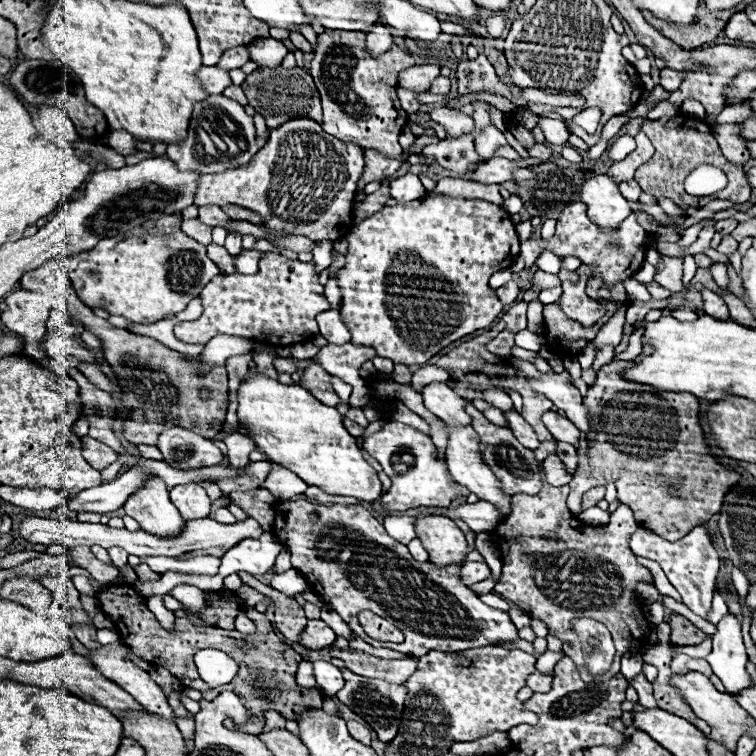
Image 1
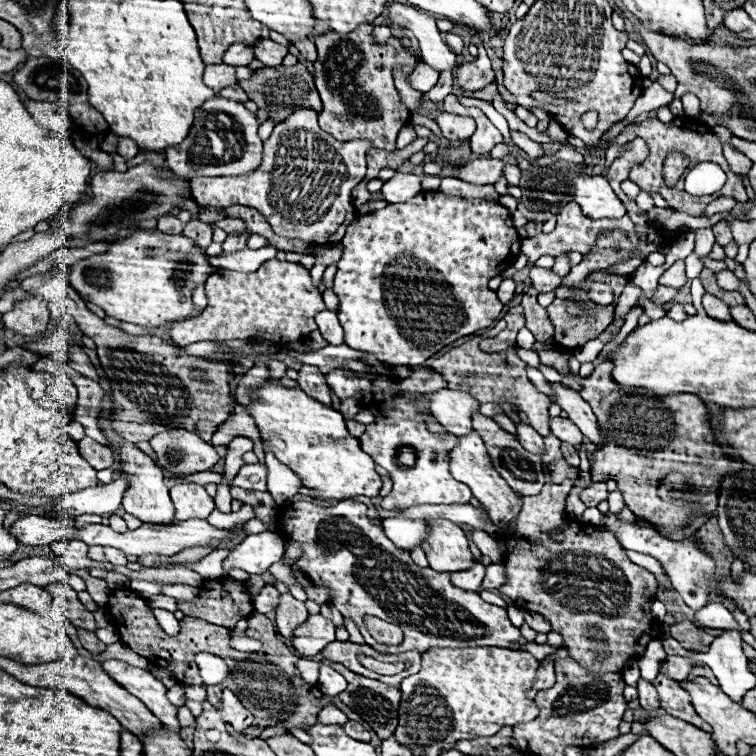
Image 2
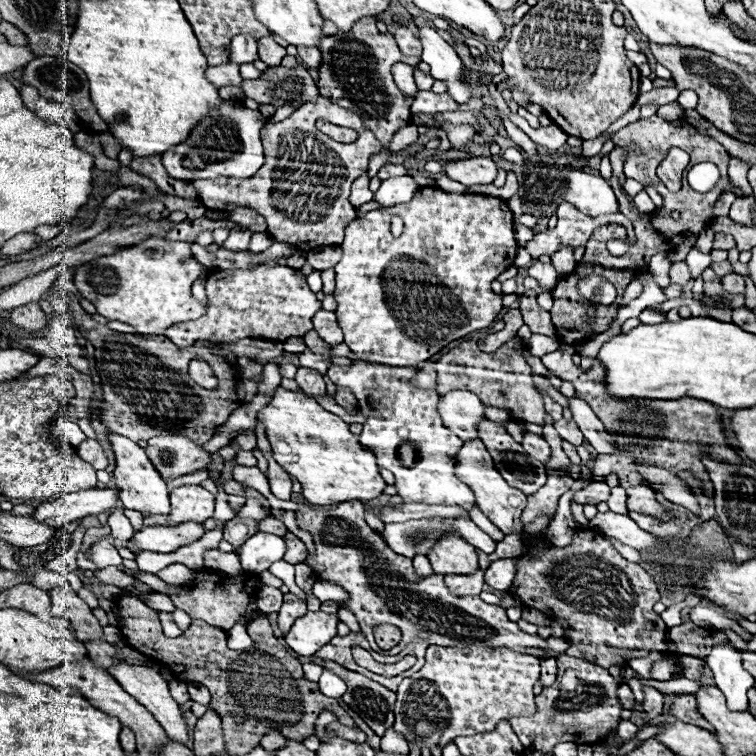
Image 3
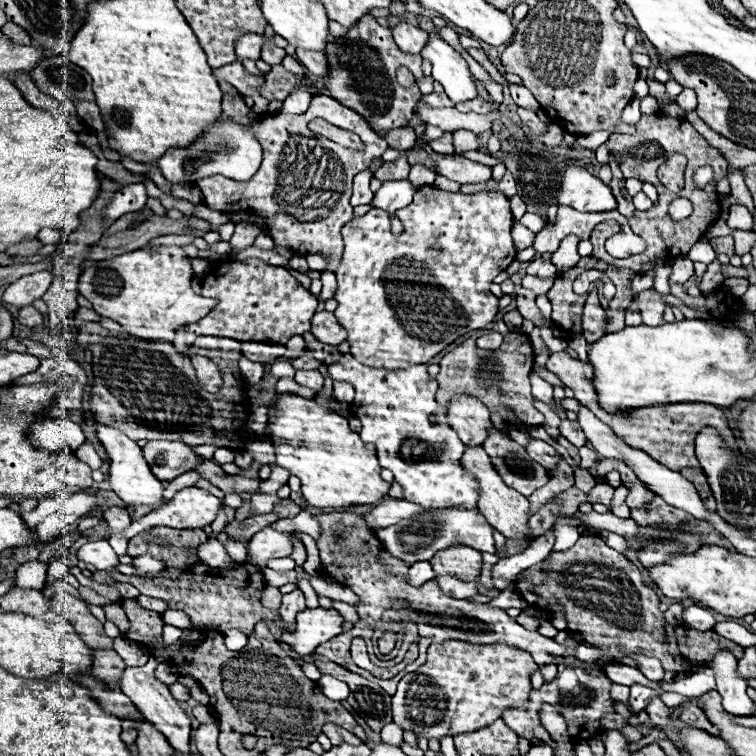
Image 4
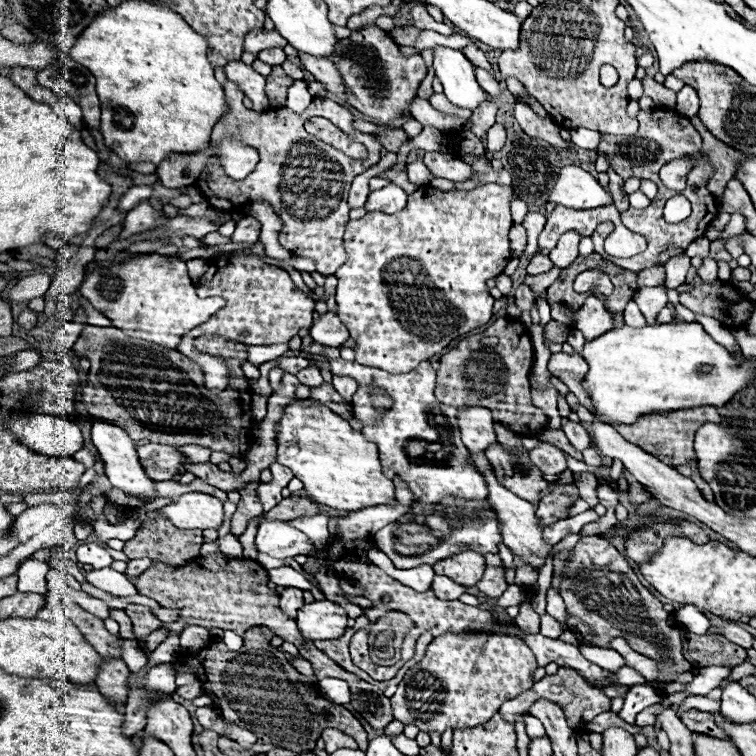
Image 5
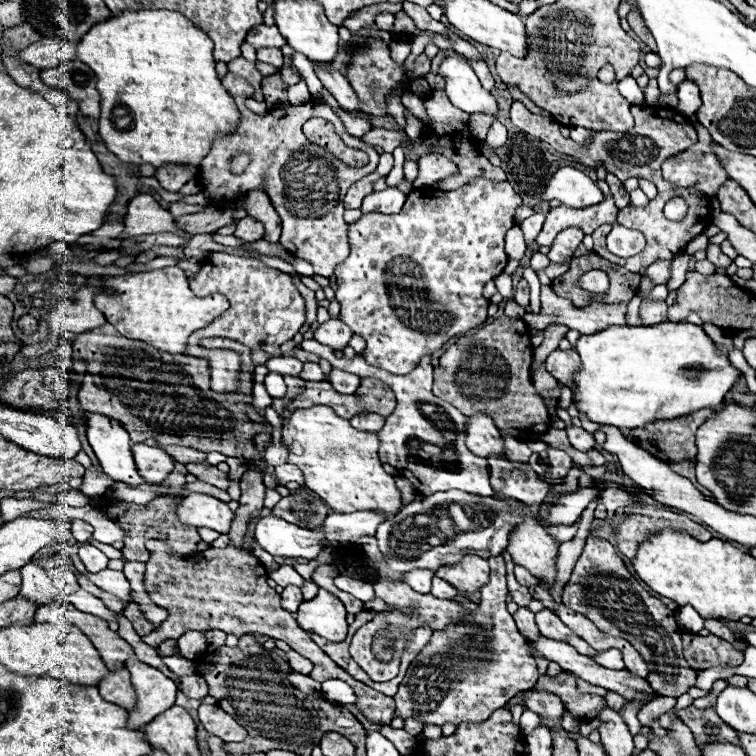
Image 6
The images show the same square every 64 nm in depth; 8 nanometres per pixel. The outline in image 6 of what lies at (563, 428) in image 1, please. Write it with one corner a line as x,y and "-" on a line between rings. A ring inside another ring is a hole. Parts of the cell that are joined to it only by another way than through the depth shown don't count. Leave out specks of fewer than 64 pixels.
570,426
570,428
566,428
566,432
568,432
568,438
570,438
572,446
574,446
576,450
580,450
580,452
588,452
588,450
592,450
594,444
596,444
594,436
588,434
588,432
586,432
584,428
580,428
580,426

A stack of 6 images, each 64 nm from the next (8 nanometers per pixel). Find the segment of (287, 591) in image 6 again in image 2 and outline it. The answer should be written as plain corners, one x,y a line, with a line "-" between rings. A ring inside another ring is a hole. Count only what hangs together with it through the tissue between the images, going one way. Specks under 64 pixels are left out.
280,594
280,604
276,608
276,628
284,638
292,640
292,632
304,624
306,618
308,612
304,602
298,602
292,594

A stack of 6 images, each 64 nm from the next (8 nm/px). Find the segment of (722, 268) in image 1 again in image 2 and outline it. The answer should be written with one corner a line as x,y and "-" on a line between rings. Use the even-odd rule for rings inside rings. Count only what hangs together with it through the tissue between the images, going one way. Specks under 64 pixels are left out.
726,268
716,272
716,278
718,278
720,288
724,288
724,290
736,290
738,288
738,278
734,276
734,272
730,272

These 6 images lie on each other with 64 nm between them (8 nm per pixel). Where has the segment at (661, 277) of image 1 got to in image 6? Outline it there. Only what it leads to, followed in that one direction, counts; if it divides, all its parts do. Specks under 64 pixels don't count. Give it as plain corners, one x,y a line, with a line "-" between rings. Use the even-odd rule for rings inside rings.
676,254
672,258
672,264
670,264
670,280
666,282
668,290
676,290
676,288
680,288
680,284
684,284
686,270
688,270
688,260
690,260
688,254

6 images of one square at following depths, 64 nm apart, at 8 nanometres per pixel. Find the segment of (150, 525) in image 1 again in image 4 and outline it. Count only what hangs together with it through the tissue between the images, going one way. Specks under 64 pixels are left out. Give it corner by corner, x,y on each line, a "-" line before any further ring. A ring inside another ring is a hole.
98,424
98,440
102,442
102,446
106,448
108,456
110,456
110,484
112,490
124,500
126,506
152,506
152,510
160,510
164,508
164,500
162,500
162,480
158,480
148,462
142,456
142,448
132,442
124,432
116,430
116,428
108,428

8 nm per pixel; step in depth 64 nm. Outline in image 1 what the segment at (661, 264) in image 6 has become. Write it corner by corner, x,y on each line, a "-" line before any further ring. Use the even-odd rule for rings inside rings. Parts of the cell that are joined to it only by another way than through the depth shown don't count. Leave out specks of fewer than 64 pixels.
618,310
596,334
596,338
592,340
592,344
596,346
596,350
604,348
604,346
618,346
622,340
622,326
624,326
624,310

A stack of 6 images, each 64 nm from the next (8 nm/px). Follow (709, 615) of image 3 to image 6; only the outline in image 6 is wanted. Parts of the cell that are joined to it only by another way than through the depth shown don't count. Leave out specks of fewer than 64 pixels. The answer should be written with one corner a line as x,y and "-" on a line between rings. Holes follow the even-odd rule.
688,604
680,606
676,610
676,620
688,632
700,632
704,628
704,618
692,606
688,606

